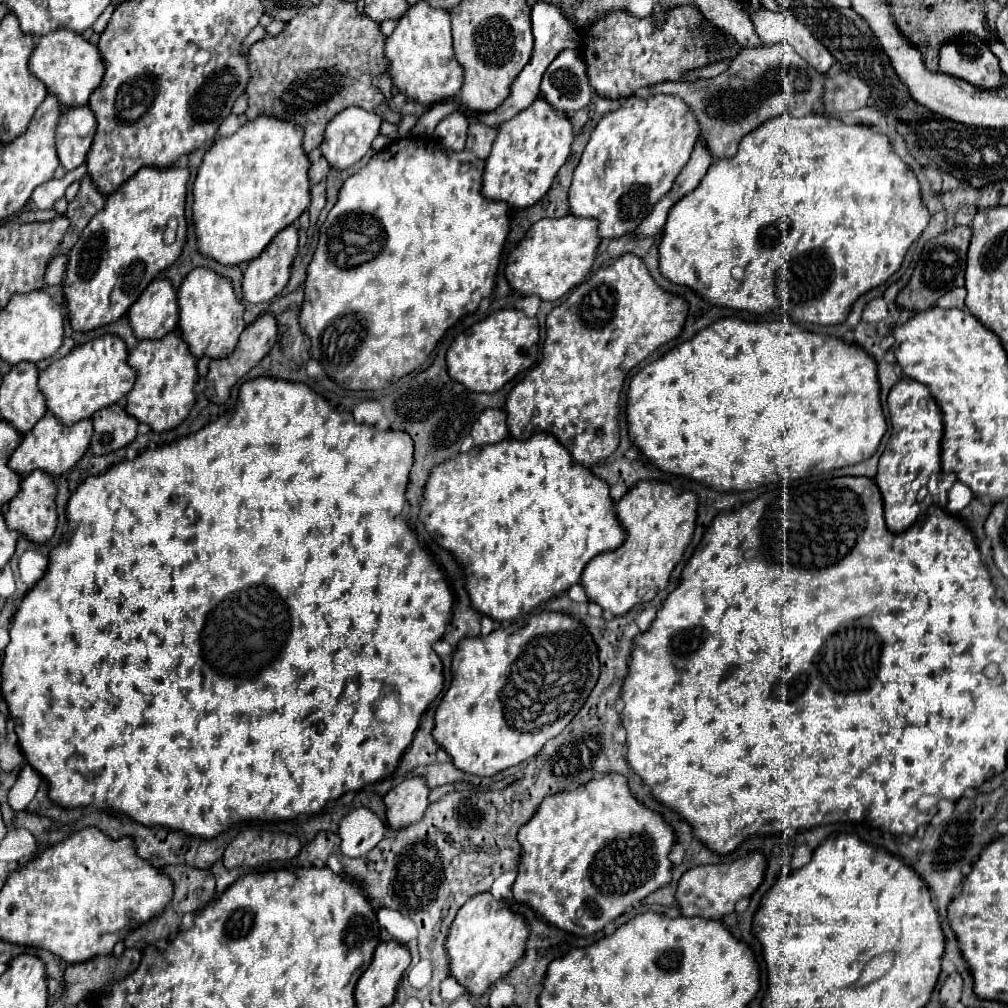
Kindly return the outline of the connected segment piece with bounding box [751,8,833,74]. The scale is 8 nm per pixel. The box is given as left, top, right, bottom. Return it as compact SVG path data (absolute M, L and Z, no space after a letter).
M761 8L753 18L755 32L765 44L787 42L791 44L801 58L805 58L817 72L825 74L831 64L833 56L829 56L827 48L789 12L771 12Z

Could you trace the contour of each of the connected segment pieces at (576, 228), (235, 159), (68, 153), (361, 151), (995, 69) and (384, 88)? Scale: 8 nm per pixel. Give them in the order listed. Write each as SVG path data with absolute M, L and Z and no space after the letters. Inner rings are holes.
M563 216L563 218L543 218L537 220L525 234L525 238L517 244L517 248L509 254L509 272L505 268L505 278L509 286L519 292L521 296L539 296L541 300L557 300L563 294L567 294L573 286L581 284L585 276L589 274L593 262L595 262L595 250L599 246L597 236L597 222L593 218L575 218L575 216Z
M259 116L233 136L215 140L193 182L193 224L201 256L223 266L251 262L277 232L309 208L309 158L301 148L301 136L293 122Z
M89 106L71 108L61 114L55 132L55 148L65 172L81 166L95 136L95 116Z
M359 106L345 108L327 124L325 140L321 144L323 156L337 170L353 166L371 148L373 138L379 134L381 122L381 116L375 112Z
M959 34L939 48L939 72L961 78L977 88L995 90L1001 86L999 60L975 34Z
M380 74L373 80L376 86L386 98L392 98L391 89L393 86L392 79L388 74Z

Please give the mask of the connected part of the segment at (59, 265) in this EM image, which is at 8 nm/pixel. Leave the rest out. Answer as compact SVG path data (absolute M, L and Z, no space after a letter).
M59 254L59 256L55 256L55 258L49 262L47 272L45 272L45 284L47 284L47 286L57 286L57 284L61 284L63 272L65 272L65 264L67 264L67 256L65 256L65 254Z

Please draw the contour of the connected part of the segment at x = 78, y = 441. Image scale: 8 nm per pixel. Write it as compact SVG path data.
M49 412L35 424L31 432L27 432L19 444L19 448L11 454L7 466L13 468L19 476L27 476L33 470L43 470L51 476L59 476L67 470L71 470L77 460L87 452L89 440L93 434L93 424L91 420L81 420L69 428L65 428L61 422L57 422L55 416L49 416Z

